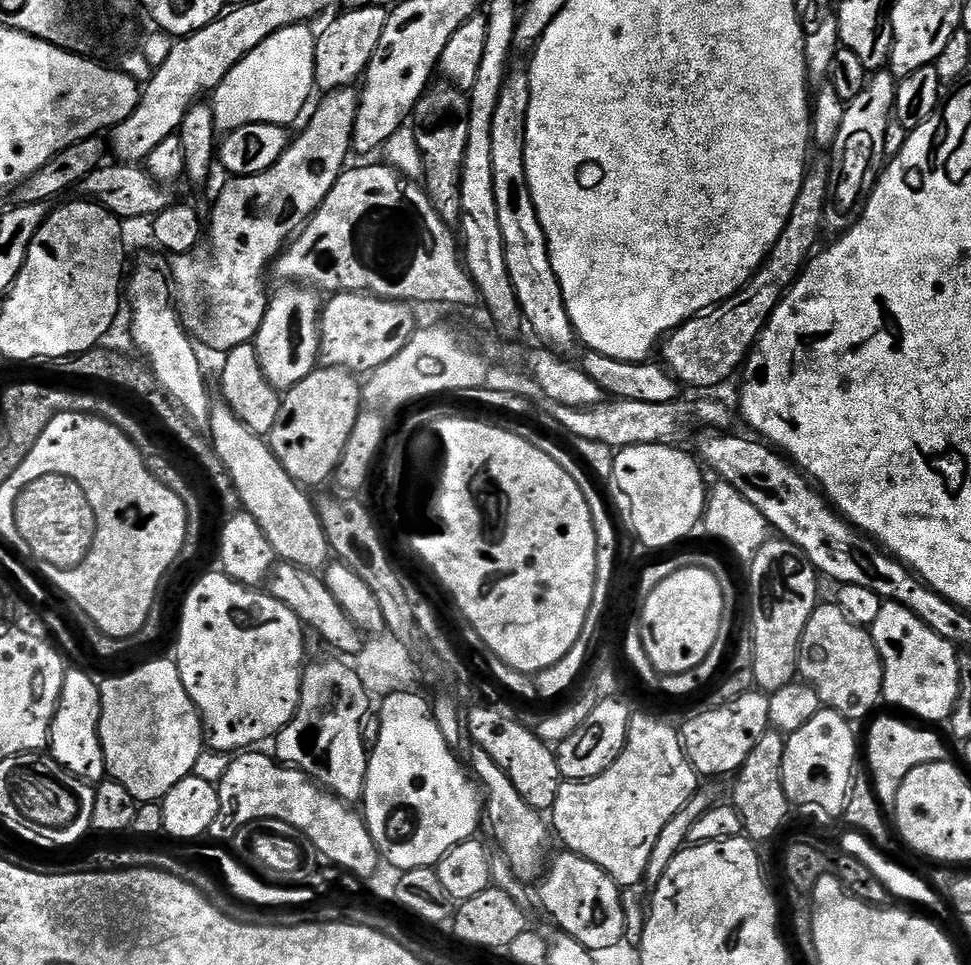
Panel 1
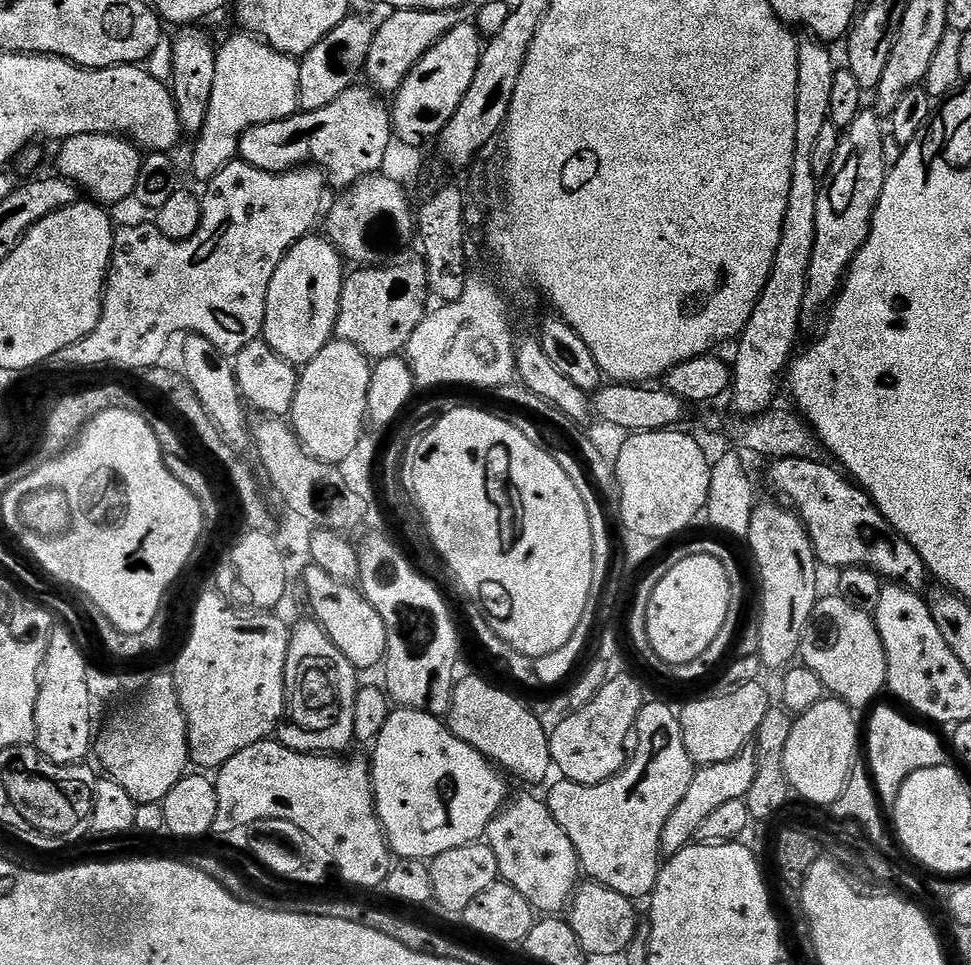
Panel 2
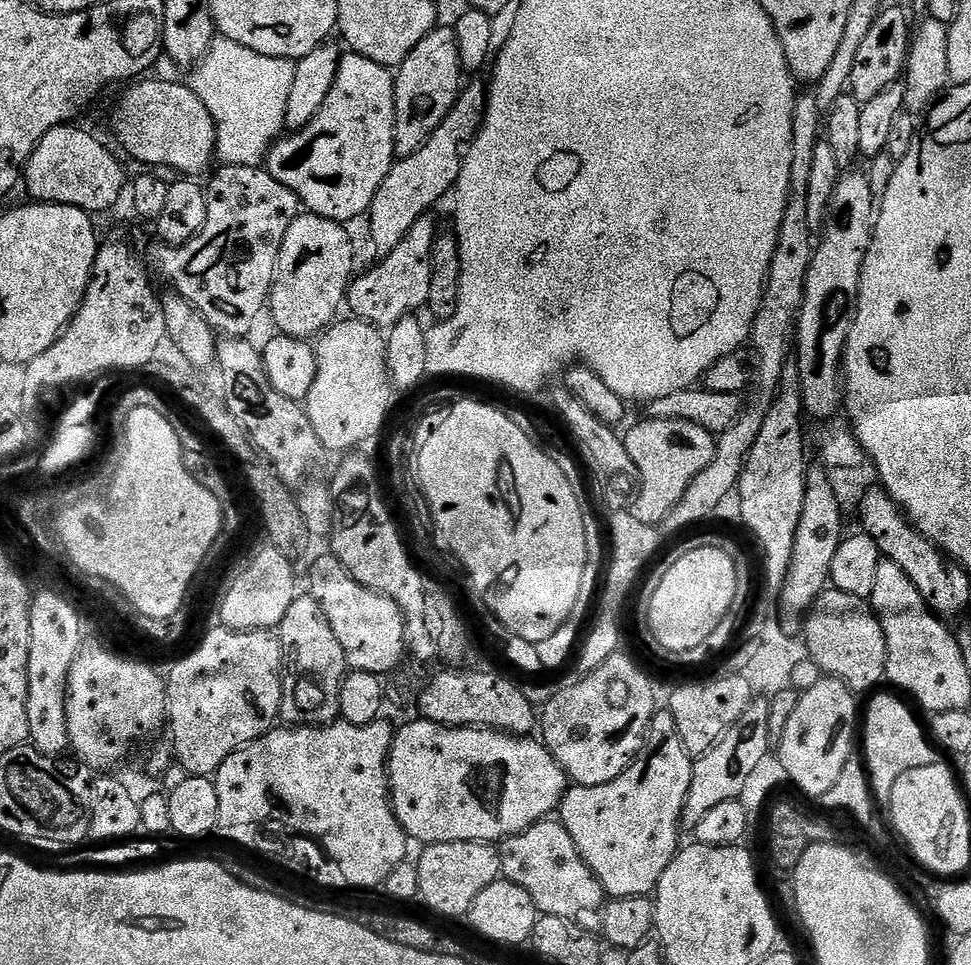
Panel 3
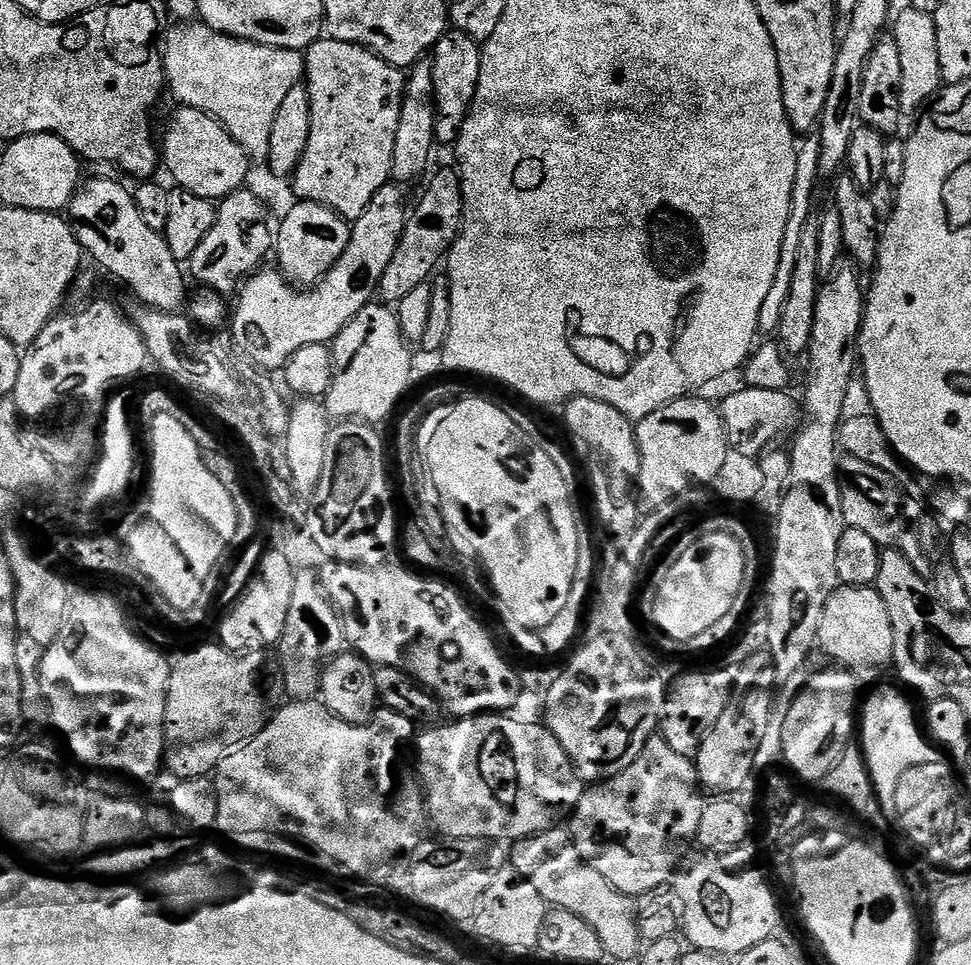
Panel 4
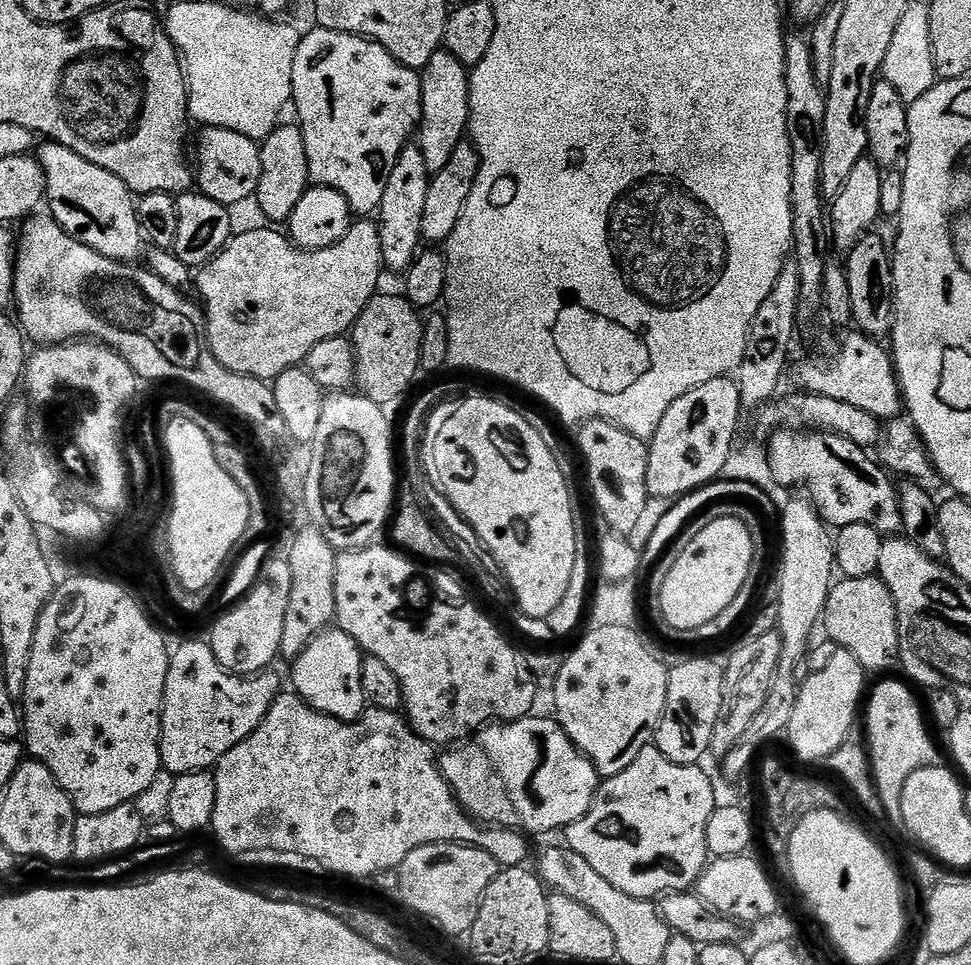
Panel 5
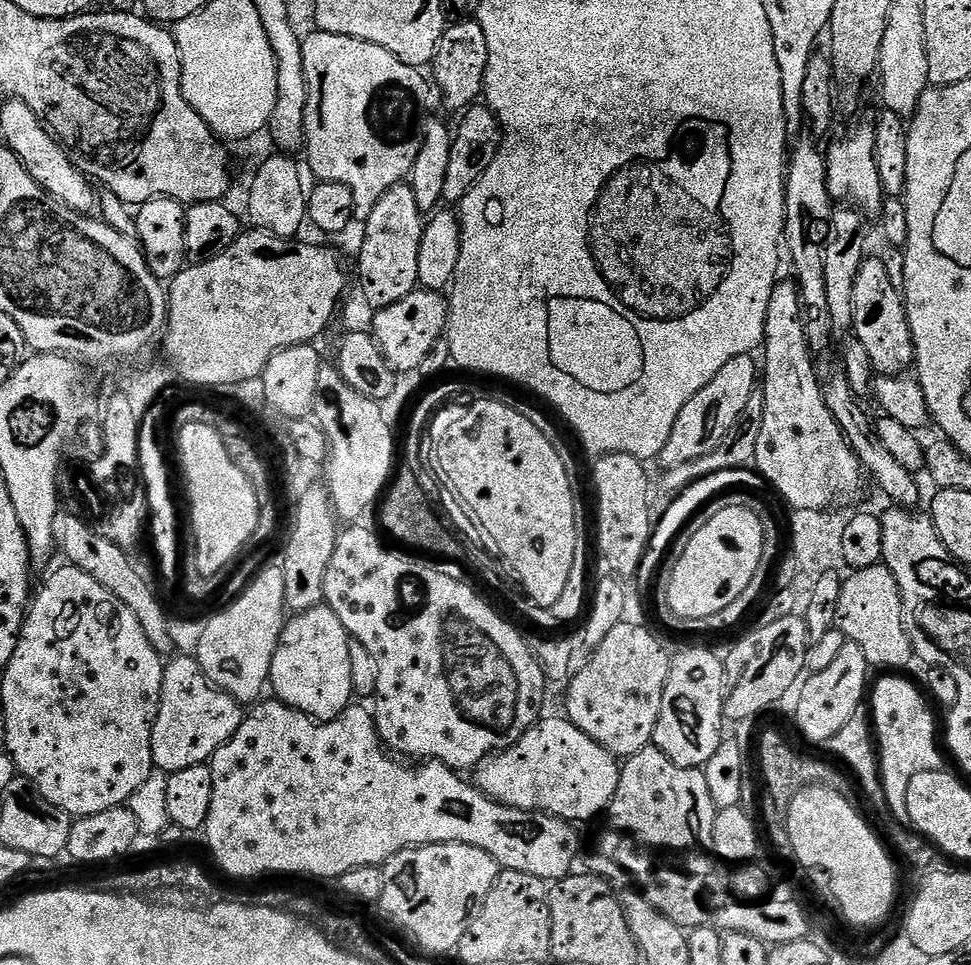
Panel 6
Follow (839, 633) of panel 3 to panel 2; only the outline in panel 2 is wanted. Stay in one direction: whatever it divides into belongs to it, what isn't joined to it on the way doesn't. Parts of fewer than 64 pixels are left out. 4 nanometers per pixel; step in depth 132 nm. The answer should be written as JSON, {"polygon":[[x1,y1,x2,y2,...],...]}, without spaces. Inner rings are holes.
{"polygon":[[831,594,825,598,817,599,816,609,812,611,812,620,806,626,804,637,800,640,800,655,803,667,814,670,818,678,822,678,825,689,835,699,847,704,853,710,867,709,875,705,880,696,880,691,885,691,888,682,888,663,886,650,882,646,882,638,876,629,873,613,858,610,858,606,850,606,838,594]]}

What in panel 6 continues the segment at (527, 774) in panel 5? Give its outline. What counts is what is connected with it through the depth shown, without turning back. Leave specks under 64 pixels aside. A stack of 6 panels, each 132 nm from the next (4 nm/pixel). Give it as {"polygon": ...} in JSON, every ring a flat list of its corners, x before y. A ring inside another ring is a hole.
{"polygon":[[567,718,560,720,537,719,526,734,503,752,497,752,476,765,474,783,480,791,485,792,497,804,514,806,527,812,545,812,548,816,557,816,559,820,577,822,576,820,592,820,603,813,614,798,620,781,621,765,617,757,610,754,594,738,582,734,578,726,571,724]]}

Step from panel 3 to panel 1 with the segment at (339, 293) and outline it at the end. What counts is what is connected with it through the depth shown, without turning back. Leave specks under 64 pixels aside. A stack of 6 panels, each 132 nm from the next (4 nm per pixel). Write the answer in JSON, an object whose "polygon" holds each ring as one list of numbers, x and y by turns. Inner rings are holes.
{"polygon":[[282,286,278,292,272,292,262,326,254,341,258,350,258,362,262,362,262,374,278,390,287,390,302,382,311,372,315,372,320,359,320,313,322,311,321,293,307,286]]}

